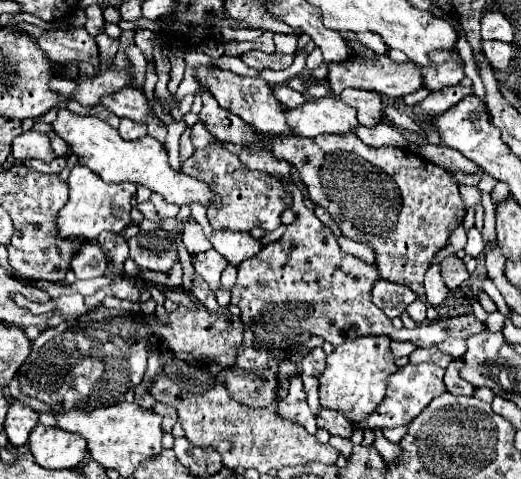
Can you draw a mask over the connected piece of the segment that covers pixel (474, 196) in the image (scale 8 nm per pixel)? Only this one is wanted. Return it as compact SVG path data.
M460 186L460 196L462 196L466 208L474 208L474 206L482 204L482 194L480 194L478 186Z

